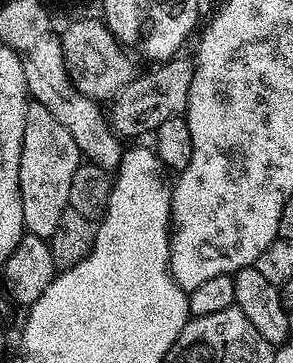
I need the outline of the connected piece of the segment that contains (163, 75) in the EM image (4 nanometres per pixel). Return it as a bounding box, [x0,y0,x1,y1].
[107,58,194,138]

